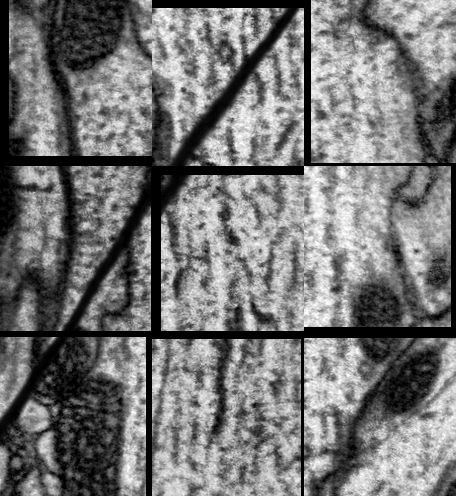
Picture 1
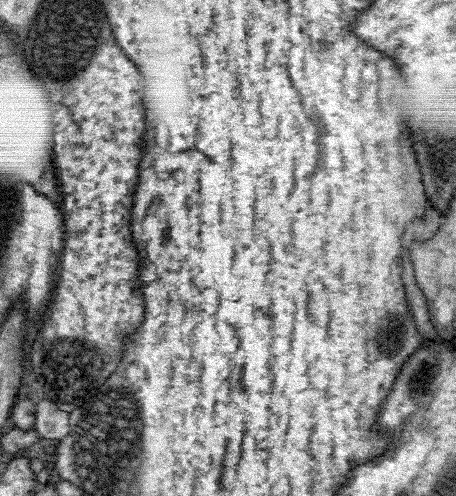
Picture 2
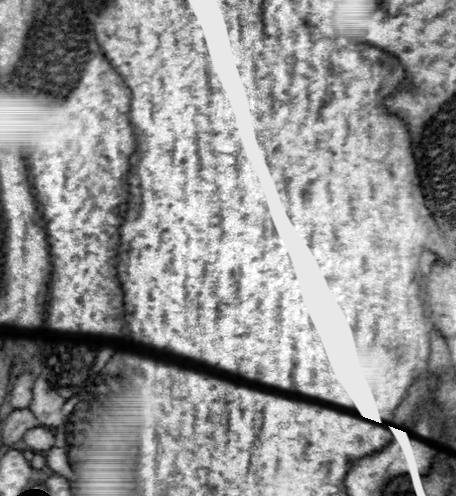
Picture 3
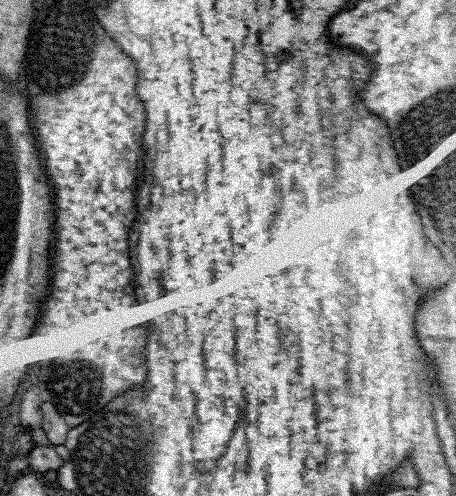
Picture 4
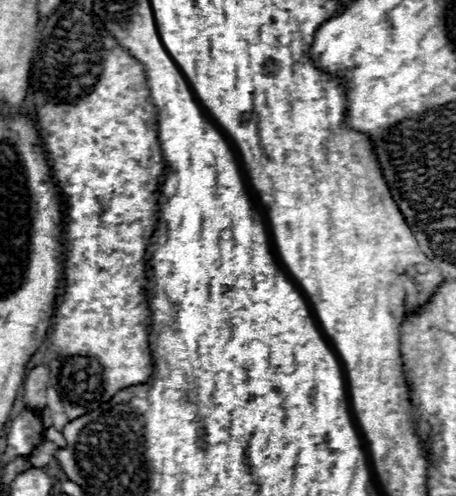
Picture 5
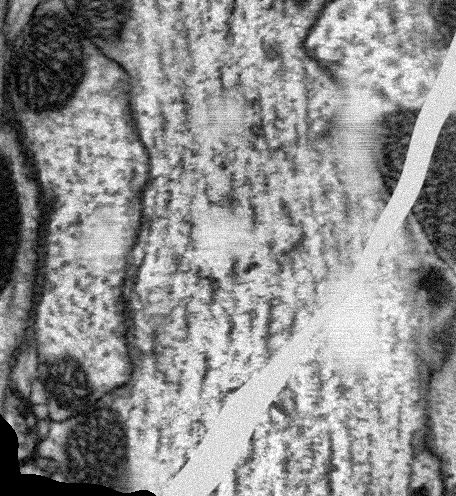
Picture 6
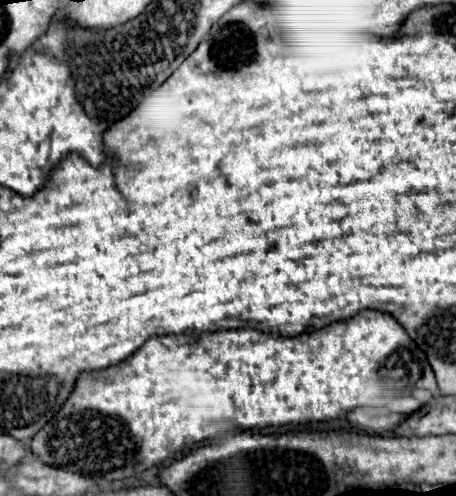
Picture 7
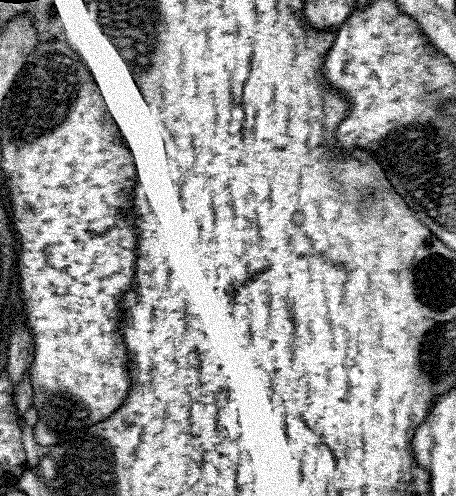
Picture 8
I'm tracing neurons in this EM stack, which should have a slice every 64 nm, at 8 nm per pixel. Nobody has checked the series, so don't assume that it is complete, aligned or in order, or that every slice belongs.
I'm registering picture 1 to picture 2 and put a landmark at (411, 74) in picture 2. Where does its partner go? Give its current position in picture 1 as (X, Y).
(409, 65)

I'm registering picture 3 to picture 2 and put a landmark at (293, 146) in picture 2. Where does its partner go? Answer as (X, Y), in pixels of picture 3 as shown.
(294, 156)

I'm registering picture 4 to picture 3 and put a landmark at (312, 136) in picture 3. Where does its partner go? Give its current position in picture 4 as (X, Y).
(304, 118)

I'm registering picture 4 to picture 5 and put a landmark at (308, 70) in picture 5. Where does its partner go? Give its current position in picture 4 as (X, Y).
(321, 59)

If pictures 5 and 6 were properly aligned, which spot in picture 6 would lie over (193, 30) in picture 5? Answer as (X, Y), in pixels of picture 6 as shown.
(198, 21)

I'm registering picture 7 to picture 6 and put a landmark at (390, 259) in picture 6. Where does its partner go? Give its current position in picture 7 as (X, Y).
(207, 94)

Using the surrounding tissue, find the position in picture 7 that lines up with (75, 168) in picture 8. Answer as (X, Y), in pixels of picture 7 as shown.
(161, 392)

